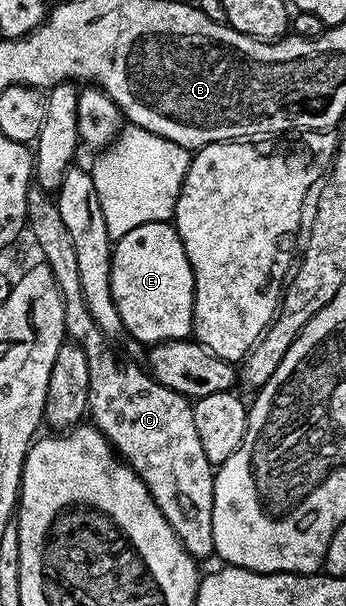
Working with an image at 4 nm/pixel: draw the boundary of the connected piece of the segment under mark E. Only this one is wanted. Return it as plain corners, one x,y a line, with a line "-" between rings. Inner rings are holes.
172,222
139,225
113,243
111,293
128,338
156,345
192,336
193,270

